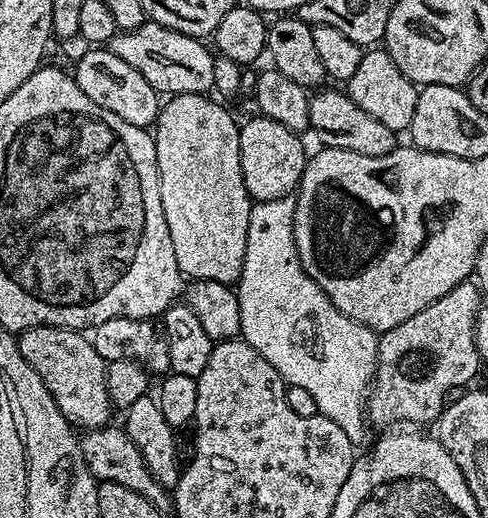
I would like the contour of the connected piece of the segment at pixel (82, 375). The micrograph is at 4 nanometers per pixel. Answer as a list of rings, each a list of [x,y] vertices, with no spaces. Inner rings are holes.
[[[32,326],[19,331],[18,341],[26,364],[42,376],[42,384],[46,384],[50,396],[54,396],[58,412],[66,416],[73,428],[87,432],[109,425],[111,418],[108,417],[114,414],[114,407],[108,391],[108,372],[104,358],[98,356],[91,337],[60,326]]]

